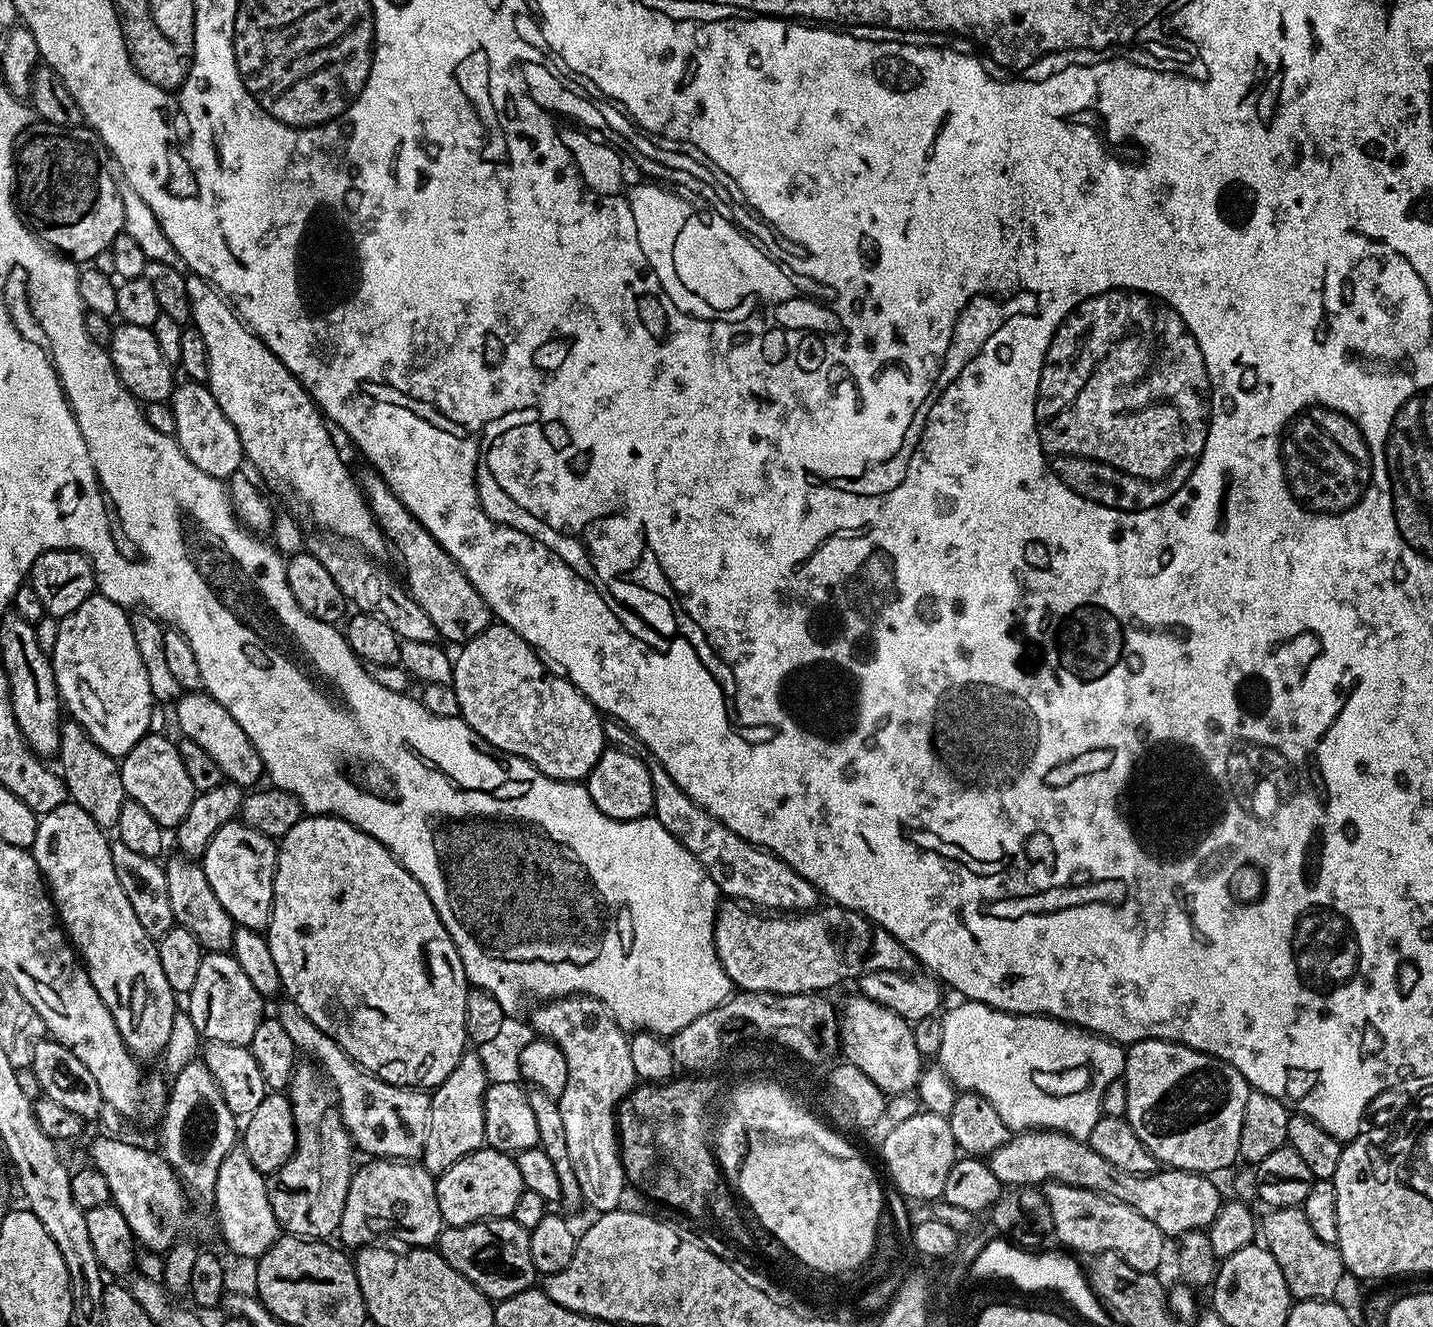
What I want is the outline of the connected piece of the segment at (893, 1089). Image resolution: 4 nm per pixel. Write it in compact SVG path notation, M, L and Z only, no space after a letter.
M859 994L846 997L844 1005L838 1008L838 1044L842 1052L844 1048L843 1059L858 1066L858 1070L889 1097L912 1092L920 1081L920 1048L912 1028L913 1025L894 1014L894 1010L886 1010L886 1006Z

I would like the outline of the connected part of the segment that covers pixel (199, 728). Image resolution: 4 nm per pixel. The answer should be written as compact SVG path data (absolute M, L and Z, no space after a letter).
M190 692L181 695L180 699L175 701L174 708L176 724L181 732L179 735L185 740L198 742L198 746L202 746L202 750L206 750L206 754L210 754L210 758L218 762L225 781L241 786L256 786L261 783L265 775L262 758L258 750L254 750L254 742L246 738L246 730L242 730L242 726L234 722L226 706L222 706L215 698L204 692Z

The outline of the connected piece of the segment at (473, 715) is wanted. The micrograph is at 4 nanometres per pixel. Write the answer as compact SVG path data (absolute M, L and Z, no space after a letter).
M499 622L489 624L482 634L459 645L457 652L460 653L455 653L452 662L452 685L454 694L458 694L460 719L475 730L489 749L500 754L521 756L551 780L587 781L601 754L606 751L604 724L601 713L567 676L548 672L549 665L540 653L510 630L510 626Z

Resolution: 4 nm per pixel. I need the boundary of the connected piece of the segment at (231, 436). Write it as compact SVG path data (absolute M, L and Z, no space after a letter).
M177 383L173 387L170 397L174 410L175 437L180 443L180 449L184 451L186 458L190 458L190 462L194 462L194 466L198 466L198 470L221 482L227 481L235 472L241 471L246 460L238 430L234 430L230 418L222 414L222 406L214 402L214 394L207 384L183 383Z

